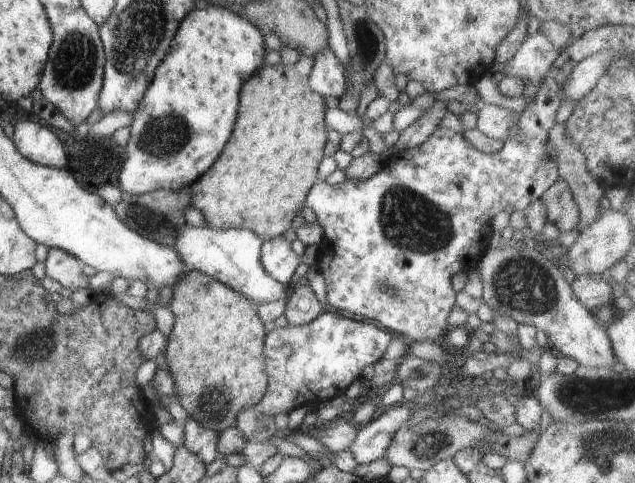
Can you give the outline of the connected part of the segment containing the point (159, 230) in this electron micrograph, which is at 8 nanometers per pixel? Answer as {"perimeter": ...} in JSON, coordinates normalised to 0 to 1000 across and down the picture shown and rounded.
{"perimeter":[[[257,389],[225,404],[203,404],[203,400],[191,393],[191,416],[184,424],[178,424],[178,433],[184,449],[203,474],[214,478],[219,487],[247,499],[254,507],[272,513],[279,478],[293,462],[288,437],[299,427],[296,393],[277,398]]]}

